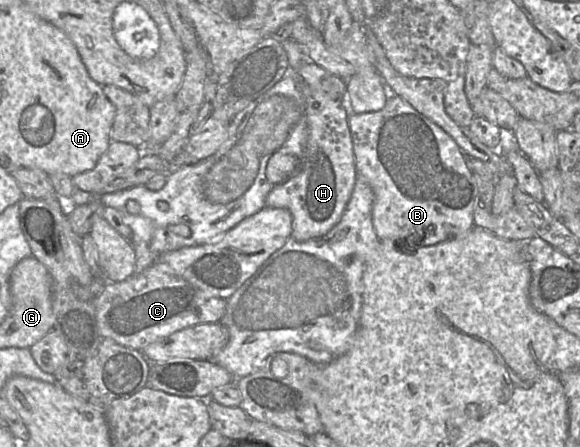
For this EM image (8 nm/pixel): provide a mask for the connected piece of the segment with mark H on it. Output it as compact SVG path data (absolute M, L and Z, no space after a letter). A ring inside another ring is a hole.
M301 80L307 111L308 135L301 167L276 186L266 198L266 206L287 209L292 215L291 236L306 241L328 233L341 219L353 192L358 172L353 153L349 116L341 100L309 88Z

